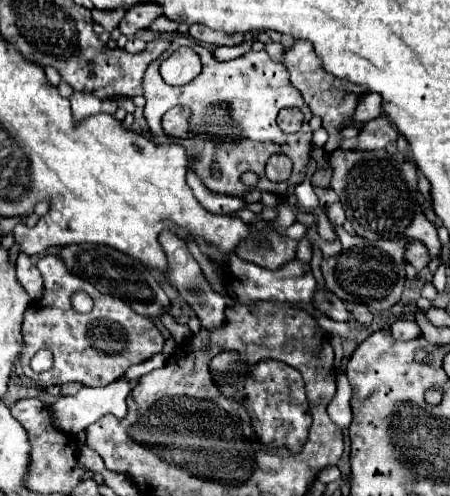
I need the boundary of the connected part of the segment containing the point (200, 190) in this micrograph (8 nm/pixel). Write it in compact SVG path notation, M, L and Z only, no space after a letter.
M188 171L186 175L186 181L191 191L195 193L197 201L207 209L207 211L213 211L213 213L225 213L225 215L233 215L237 213L239 209L245 209L245 201L241 197L229 197L229 195L217 195L217 193L211 193L203 181L199 177L195 177L193 171Z

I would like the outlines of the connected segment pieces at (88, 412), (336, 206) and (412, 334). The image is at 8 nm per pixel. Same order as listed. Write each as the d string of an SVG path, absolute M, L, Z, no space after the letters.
M119 379L105 387L83 387L73 397L59 397L53 405L53 425L65 433L77 435L107 413L125 417L129 393L131 385Z
M333 203L329 207L325 207L327 217L335 223L335 225L343 225L345 223L345 211L341 209L341 203Z
M397 321L389 329L391 329L391 335L401 341L409 341L409 339L415 339L417 335L421 335L419 325L413 321Z

